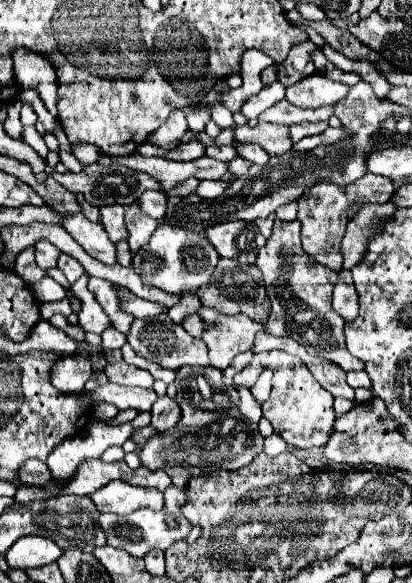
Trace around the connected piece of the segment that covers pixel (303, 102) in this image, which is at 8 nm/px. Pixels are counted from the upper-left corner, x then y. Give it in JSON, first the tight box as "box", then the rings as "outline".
{"box":[285,74,351,108],"outline":[[[311,74],[305,76],[305,80],[299,80],[297,86],[287,88],[285,98],[299,108],[321,108],[321,106],[335,106],[339,100],[343,100],[343,96],[347,96],[349,90],[351,86],[343,82]]]}

